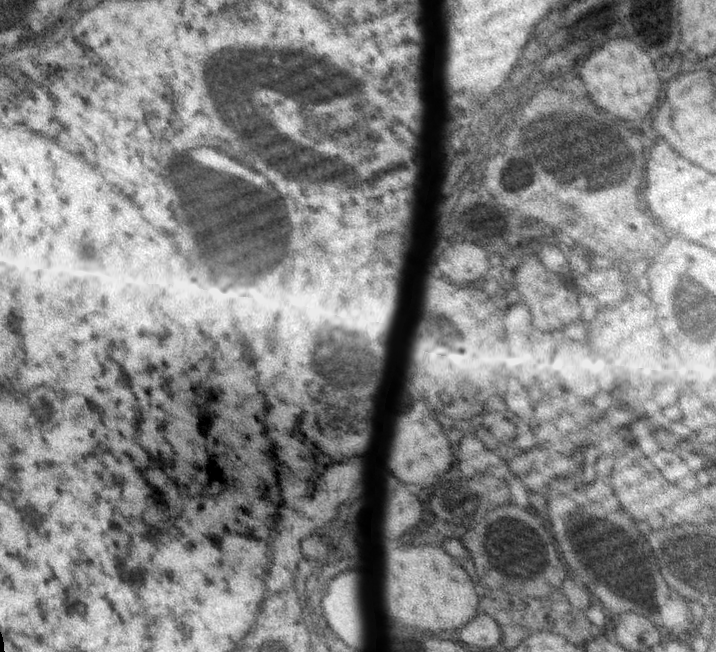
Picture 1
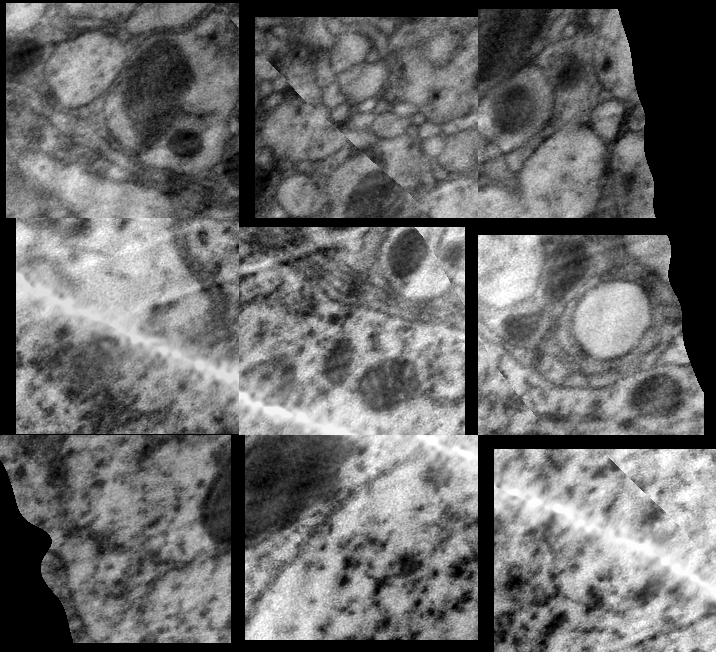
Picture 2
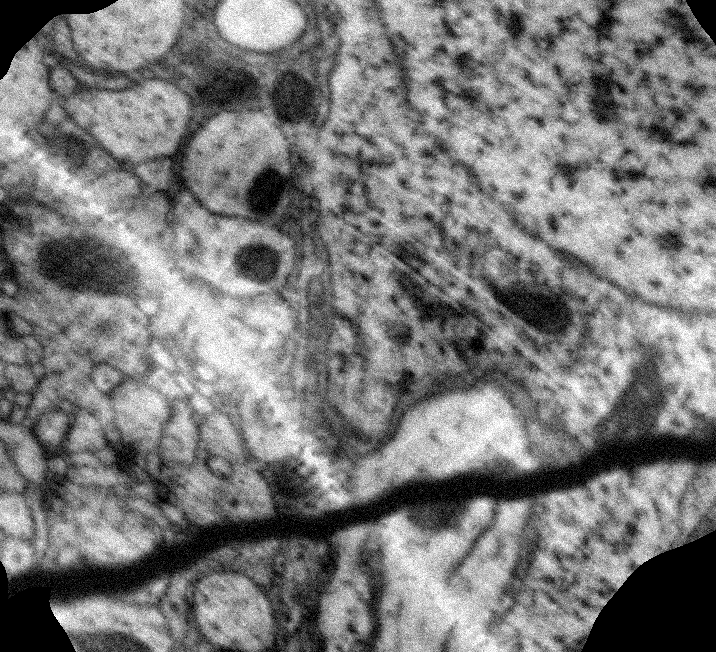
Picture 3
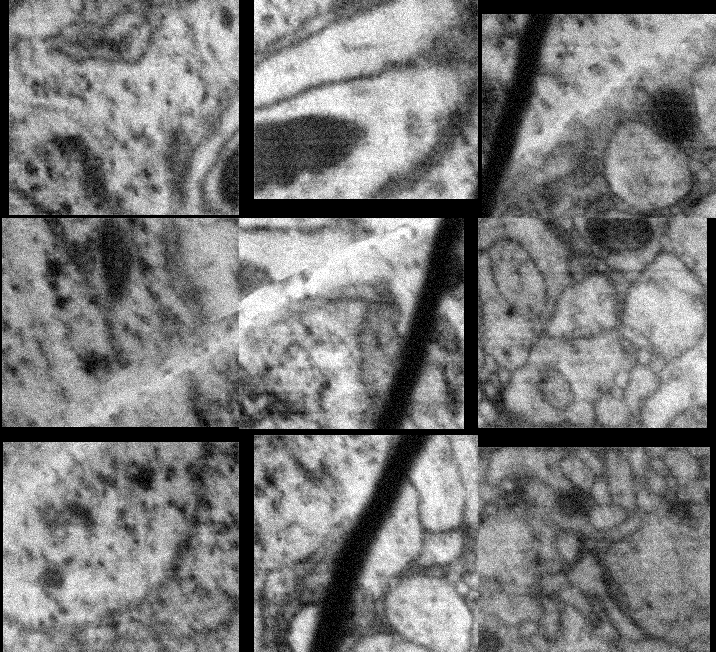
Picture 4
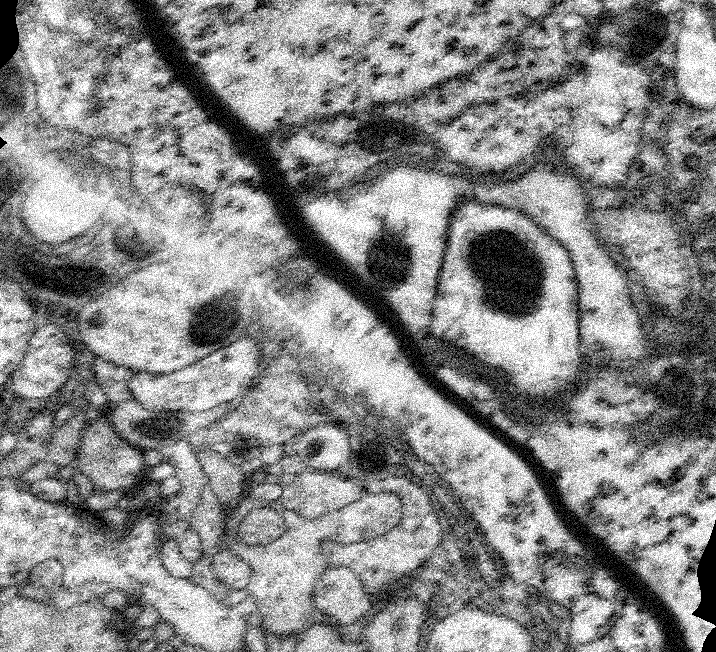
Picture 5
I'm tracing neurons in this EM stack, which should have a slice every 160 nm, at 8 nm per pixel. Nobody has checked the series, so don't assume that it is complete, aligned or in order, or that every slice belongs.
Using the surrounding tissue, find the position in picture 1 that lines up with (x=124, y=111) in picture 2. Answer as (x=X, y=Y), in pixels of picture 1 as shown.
(x=561, y=115)

